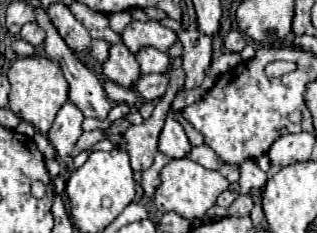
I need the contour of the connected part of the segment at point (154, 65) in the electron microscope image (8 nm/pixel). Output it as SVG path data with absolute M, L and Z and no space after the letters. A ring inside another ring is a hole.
M145 46L141 48L137 54L135 54L139 66L141 66L141 74L155 74L155 72L167 72L169 64L171 64L171 58L169 54L157 50L157 48L151 48L151 46Z

